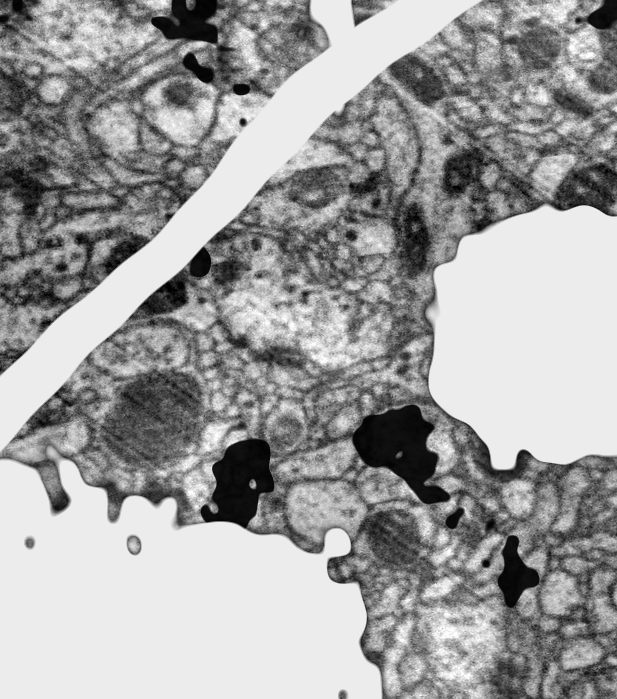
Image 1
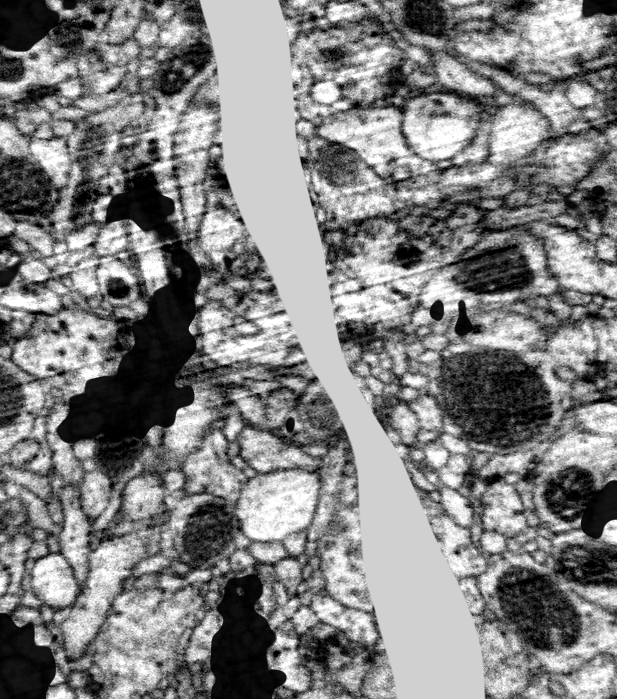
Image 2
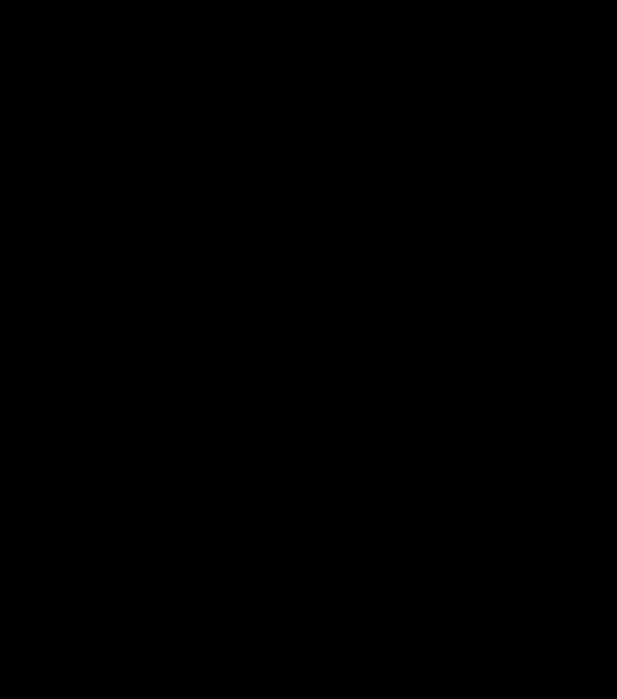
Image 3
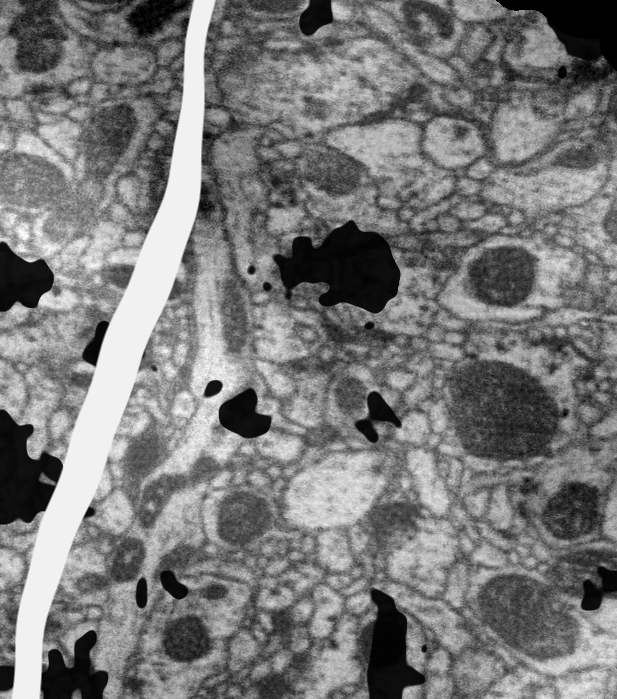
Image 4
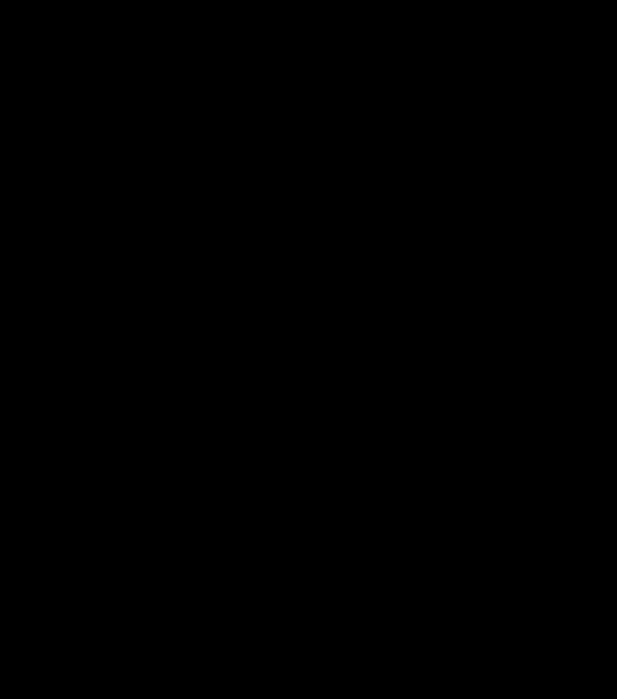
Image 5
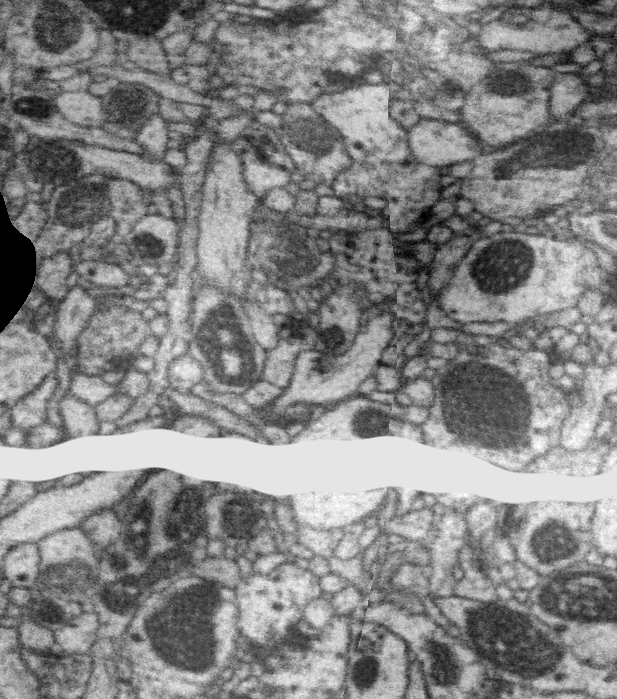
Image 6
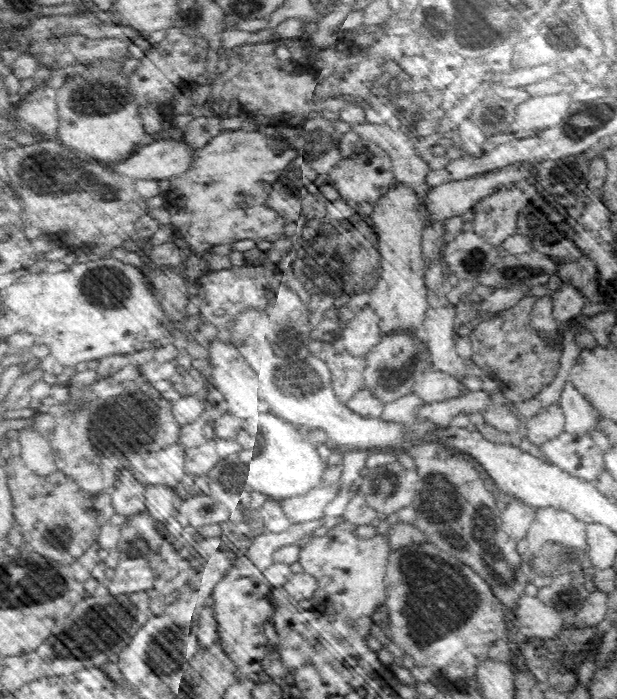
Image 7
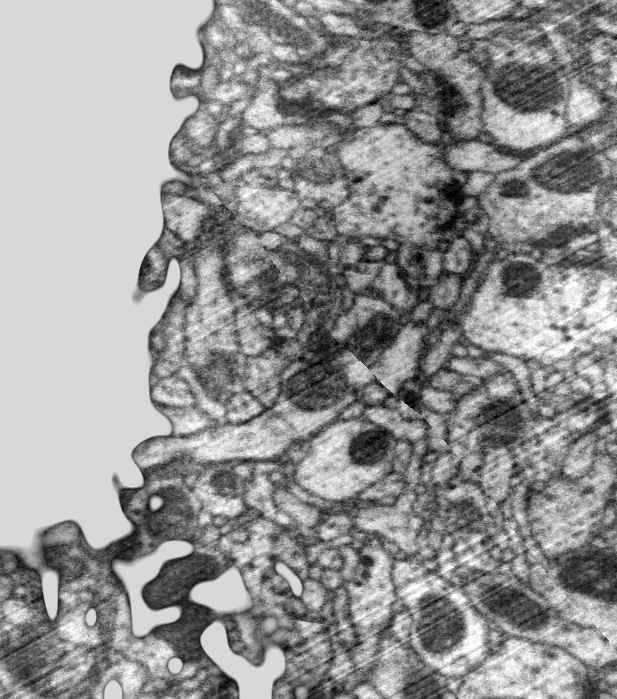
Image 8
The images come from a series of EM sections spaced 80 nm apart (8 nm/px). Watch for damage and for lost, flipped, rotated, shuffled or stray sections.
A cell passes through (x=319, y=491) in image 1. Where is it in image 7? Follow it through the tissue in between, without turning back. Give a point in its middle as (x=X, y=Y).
(x=270, y=454)

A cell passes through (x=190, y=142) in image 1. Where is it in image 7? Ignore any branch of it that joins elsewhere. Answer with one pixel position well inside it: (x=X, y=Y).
(x=159, y=160)

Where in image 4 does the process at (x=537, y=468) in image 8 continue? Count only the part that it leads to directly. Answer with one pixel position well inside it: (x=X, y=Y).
(x=511, y=403)

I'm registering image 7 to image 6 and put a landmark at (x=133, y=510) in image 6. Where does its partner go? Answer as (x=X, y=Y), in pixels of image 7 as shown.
(x=489, y=489)

